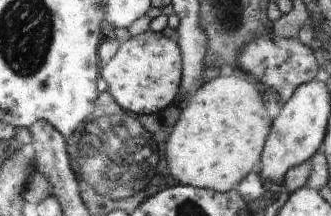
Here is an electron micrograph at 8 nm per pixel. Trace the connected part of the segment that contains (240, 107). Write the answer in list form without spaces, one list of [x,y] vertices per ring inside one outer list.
[[[224,72],[218,78],[200,86],[198,92],[182,106],[179,120],[164,142],[165,161],[173,174],[174,182],[220,193],[235,190],[258,164],[260,154],[264,154],[266,136],[271,132],[272,122],[266,108],[262,94],[246,78],[238,78],[238,73]]]

